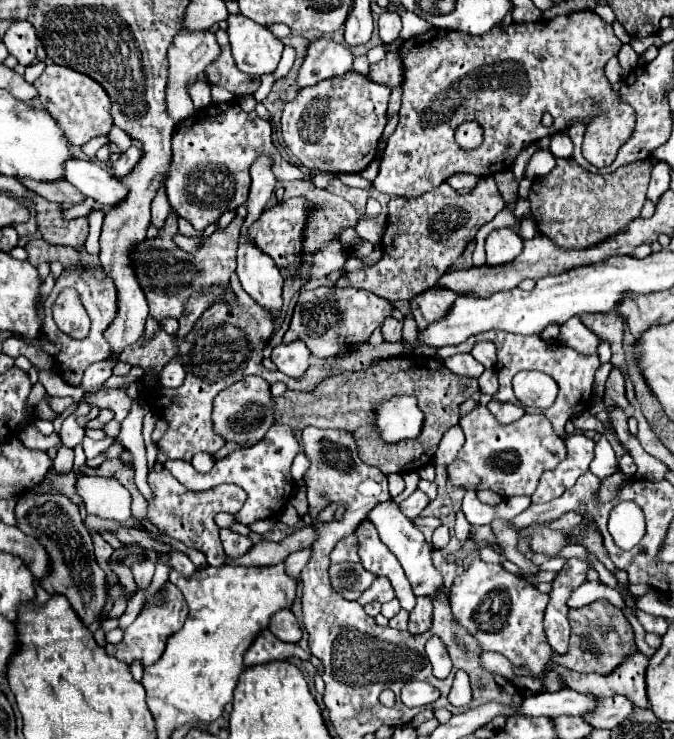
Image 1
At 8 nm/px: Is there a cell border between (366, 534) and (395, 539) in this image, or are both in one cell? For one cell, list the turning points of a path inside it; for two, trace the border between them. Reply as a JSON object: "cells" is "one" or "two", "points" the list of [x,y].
{"cells":"two","points":[[367,519],[371,520],[375,525],[383,544],[387,545],[388,549],[399,559],[400,565],[403,567],[416,597]]}

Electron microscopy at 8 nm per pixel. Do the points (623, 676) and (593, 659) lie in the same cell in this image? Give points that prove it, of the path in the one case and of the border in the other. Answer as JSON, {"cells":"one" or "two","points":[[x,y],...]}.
{"cells":"two","points":[[550,664],[558,664],[568,668],[570,671],[580,673],[607,675],[616,670],[617,666],[629,654],[635,653],[636,649]]}

